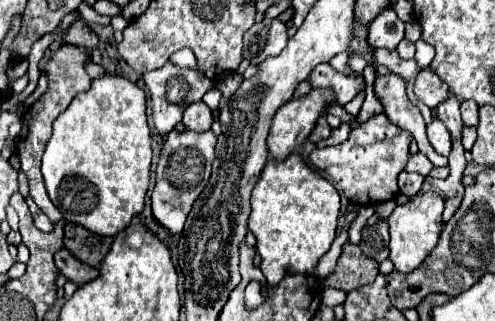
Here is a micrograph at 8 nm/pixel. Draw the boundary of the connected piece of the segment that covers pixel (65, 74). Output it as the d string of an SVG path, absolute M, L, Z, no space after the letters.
M61 46L51 58L49 62L45 62L43 70L49 74L49 88L47 92L33 104L33 108L29 108L21 122L23 122L23 128L21 128L21 134L17 136L17 154L19 154L19 160L21 160L21 170L27 174L29 178L29 194L33 196L35 204L49 216L49 220L55 224L59 222L63 216L61 212L53 206L53 202L49 200L47 192L45 192L45 184L43 184L43 176L41 176L41 156L43 156L43 150L45 150L45 144L47 140L51 138L51 124L53 120L71 104L73 96L87 90L89 84L91 84L91 78L89 74L85 72L83 64L89 60L89 52L79 48L79 46Z

